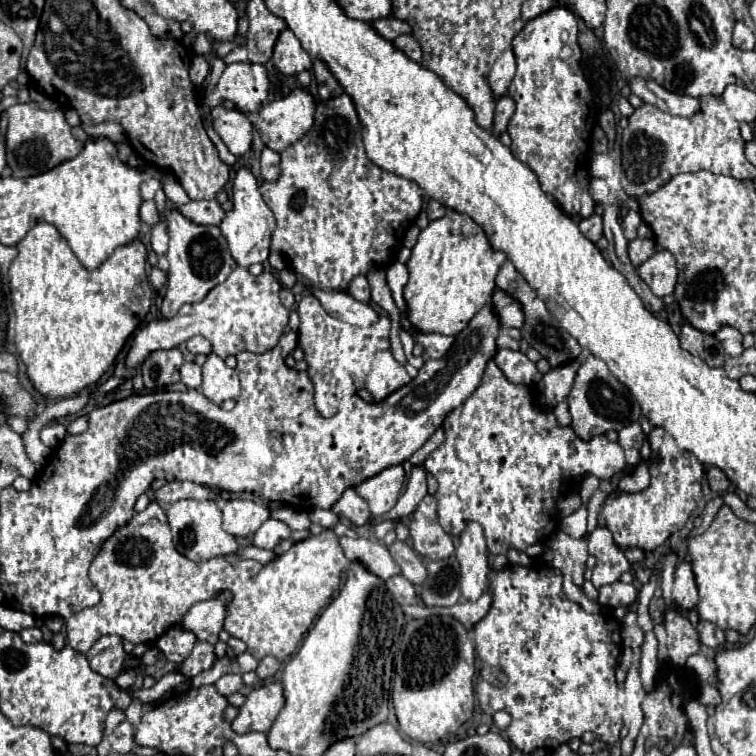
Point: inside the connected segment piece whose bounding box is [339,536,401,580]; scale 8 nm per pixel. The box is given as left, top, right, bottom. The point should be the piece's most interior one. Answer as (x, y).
(373, 554)

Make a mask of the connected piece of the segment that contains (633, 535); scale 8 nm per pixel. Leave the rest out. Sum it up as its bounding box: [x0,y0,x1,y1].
[603,422,703,552]

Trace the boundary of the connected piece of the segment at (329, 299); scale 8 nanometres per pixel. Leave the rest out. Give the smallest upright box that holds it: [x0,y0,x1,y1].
[313,288,379,328]

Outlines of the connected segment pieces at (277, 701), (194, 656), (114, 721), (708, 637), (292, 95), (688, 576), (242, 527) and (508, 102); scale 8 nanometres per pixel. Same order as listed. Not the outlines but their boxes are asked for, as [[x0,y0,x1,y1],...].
[[231,680,285,734],[179,642,217,678],[105,708,125,740],[697,622,717,648],[253,88,315,152],[673,560,697,610],[223,498,269,538],[493,96,515,136]]

